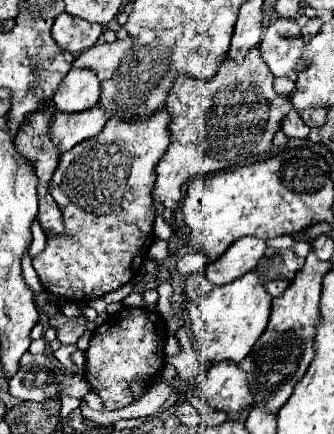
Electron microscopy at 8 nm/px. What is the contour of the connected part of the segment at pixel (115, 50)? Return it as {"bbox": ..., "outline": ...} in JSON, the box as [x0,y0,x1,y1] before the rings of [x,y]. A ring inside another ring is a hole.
{"bbox":[74,37,134,81],"outline":[[[132,37],[118,39],[114,43],[96,43],[94,47],[86,49],[74,59],[74,67],[90,67],[98,73],[100,81],[112,79],[114,73],[118,71],[122,57],[134,47]]]}

